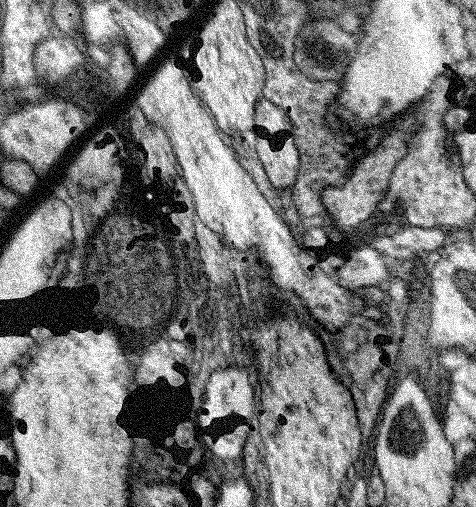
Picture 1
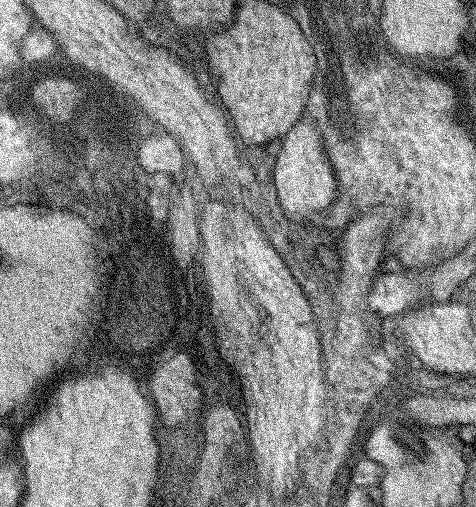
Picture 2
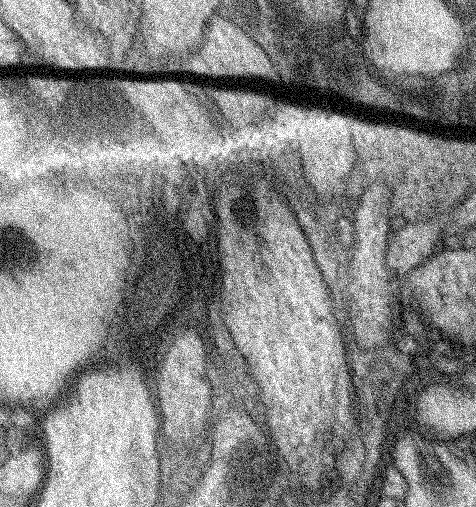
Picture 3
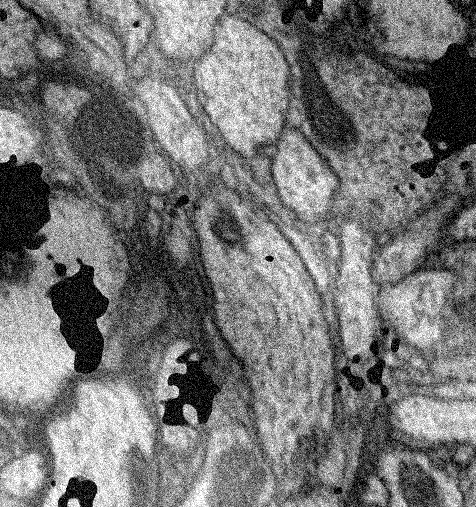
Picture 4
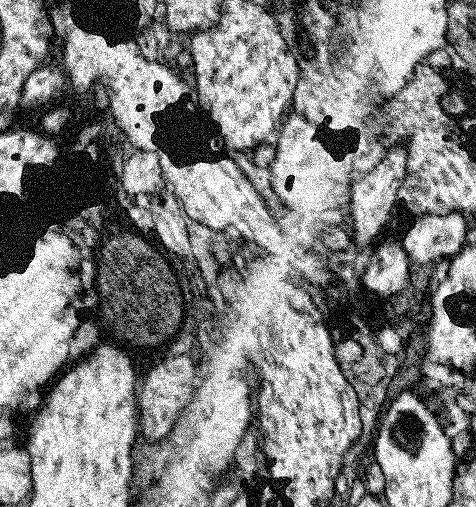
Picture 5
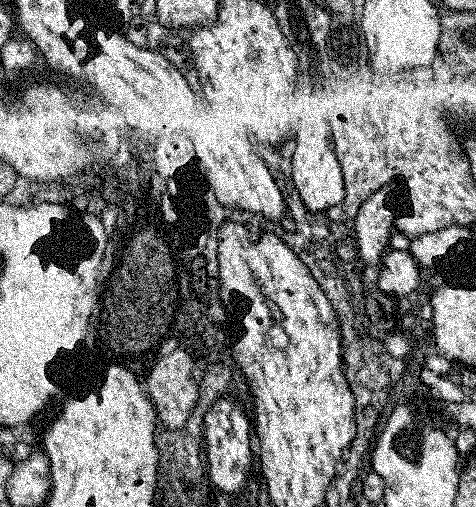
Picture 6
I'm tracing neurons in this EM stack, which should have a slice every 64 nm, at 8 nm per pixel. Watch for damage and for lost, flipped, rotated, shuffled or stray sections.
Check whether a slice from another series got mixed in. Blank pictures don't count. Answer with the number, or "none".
none

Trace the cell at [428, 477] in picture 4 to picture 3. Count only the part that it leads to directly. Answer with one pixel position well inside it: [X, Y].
[441, 506]

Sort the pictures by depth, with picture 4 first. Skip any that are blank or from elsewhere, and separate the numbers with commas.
4, 3, 2, 6, 5, 1

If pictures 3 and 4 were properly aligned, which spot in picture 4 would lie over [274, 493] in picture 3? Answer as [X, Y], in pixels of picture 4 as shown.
[260, 499]

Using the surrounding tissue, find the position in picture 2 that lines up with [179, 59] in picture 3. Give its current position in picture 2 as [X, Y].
[203, 39]

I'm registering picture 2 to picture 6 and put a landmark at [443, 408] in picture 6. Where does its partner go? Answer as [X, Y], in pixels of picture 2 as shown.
[440, 409]

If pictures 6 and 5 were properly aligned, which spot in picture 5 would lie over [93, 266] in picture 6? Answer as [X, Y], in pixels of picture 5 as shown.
[79, 264]

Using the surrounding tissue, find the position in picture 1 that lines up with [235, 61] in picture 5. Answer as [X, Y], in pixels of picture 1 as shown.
[208, 38]

